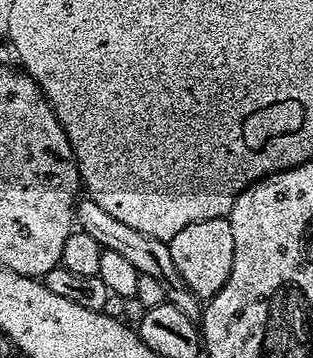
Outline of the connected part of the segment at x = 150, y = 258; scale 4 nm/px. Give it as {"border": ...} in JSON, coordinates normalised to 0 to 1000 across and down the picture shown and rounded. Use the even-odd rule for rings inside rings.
{"border":[[[284,553],[252,556],[240,567],[236,623],[259,648],[307,665],[307,676],[342,707],[367,704],[396,735],[419,737],[435,754],[431,763],[473,777],[498,777],[498,788],[511,788],[511,799],[524,799],[534,841],[562,852],[575,877],[588,877],[613,897],[636,891],[639,841],[633,827],[613,821],[613,810],[594,796],[588,777],[575,777],[575,760],[562,754],[562,737],[550,732],[543,684],[534,673],[502,670],[473,654],[447,654],[447,642],[422,642],[422,631],[406,631],[396,620],[358,609],[358,598],[345,598],[345,587],[326,584],[304,559]]]}

